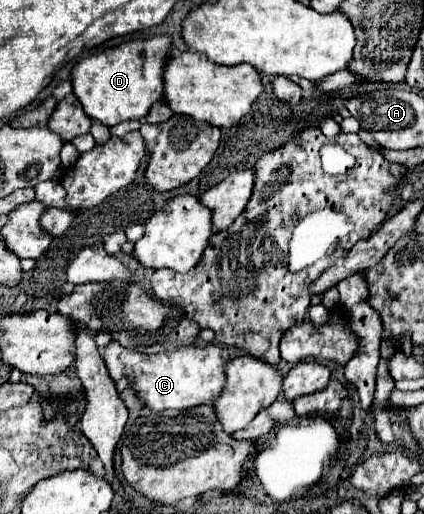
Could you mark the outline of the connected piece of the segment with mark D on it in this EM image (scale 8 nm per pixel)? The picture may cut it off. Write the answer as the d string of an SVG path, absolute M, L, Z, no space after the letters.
M168 35L146 41L136 39L122 47L80 59L72 69L72 87L84 107L84 113L108 127L122 121L144 119L150 107L162 99L162 73L164 63L170 57L170 45Z

